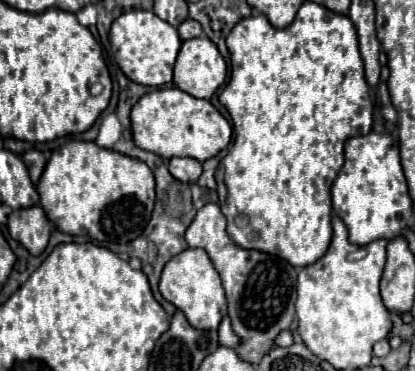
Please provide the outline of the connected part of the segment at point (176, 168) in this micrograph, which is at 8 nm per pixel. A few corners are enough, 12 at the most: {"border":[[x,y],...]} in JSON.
{"border":[[189,157],[169,161],[169,173],[181,183],[197,183],[201,163]]}

